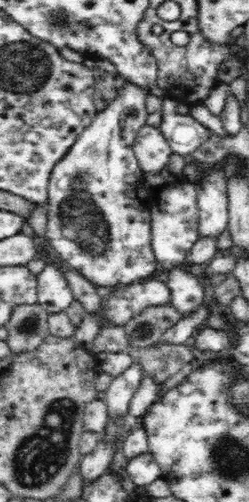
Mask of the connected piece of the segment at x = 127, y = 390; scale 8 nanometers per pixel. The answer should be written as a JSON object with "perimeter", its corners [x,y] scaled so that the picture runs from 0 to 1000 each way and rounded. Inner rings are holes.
{"perimeter":[[[534,719],[502,741],[454,751],[438,773],[422,777],[418,795],[430,803],[438,833],[514,825],[522,797],[538,791],[578,747],[582,741],[570,737],[566,727],[550,719]]]}

